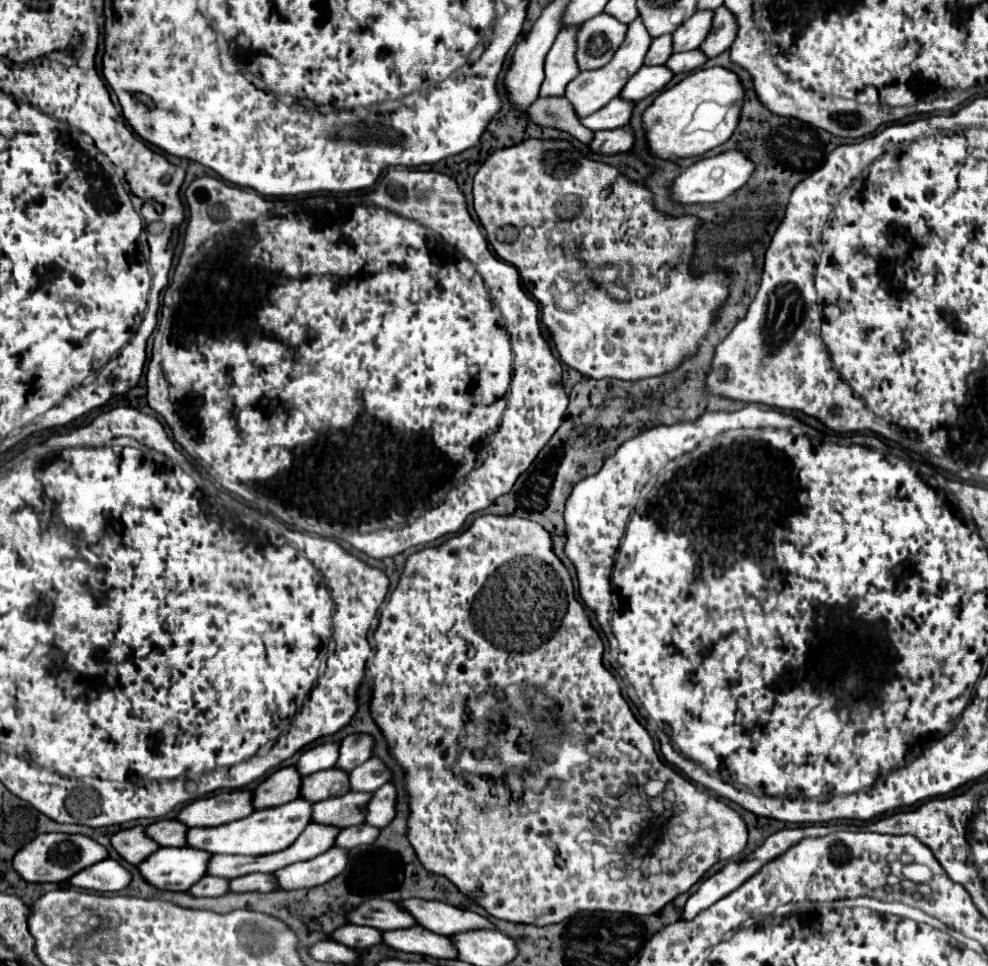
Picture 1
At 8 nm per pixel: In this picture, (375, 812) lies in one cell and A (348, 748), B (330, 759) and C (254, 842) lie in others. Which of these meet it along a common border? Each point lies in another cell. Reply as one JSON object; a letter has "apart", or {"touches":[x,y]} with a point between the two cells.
{"A":"apart","B":"apart","C":"apart"}

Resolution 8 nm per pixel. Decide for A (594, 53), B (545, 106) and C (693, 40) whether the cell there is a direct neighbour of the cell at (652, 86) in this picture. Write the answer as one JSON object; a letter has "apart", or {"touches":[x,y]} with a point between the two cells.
{"A":"apart","B":"apart","C":"apart"}

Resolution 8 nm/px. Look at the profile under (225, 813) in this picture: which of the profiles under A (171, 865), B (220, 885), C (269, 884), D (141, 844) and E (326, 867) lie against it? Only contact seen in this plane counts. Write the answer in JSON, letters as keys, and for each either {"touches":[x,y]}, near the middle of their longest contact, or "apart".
{"A":"apart","B":"apart","C":"apart","D":"apart","E":"apart"}

